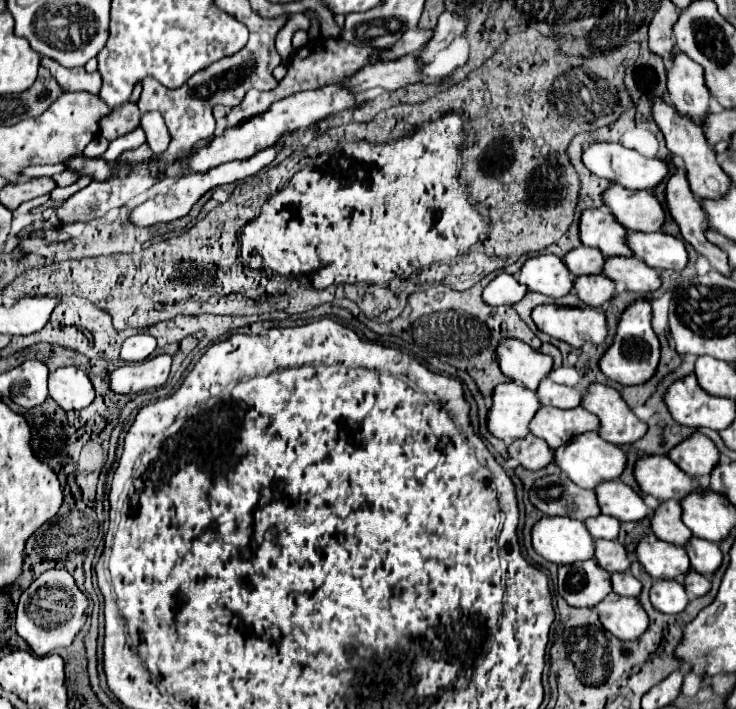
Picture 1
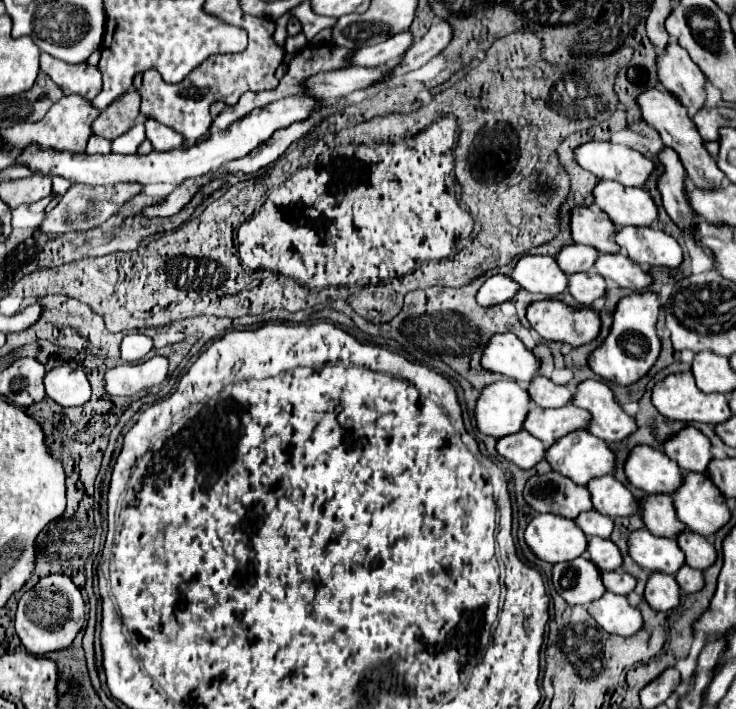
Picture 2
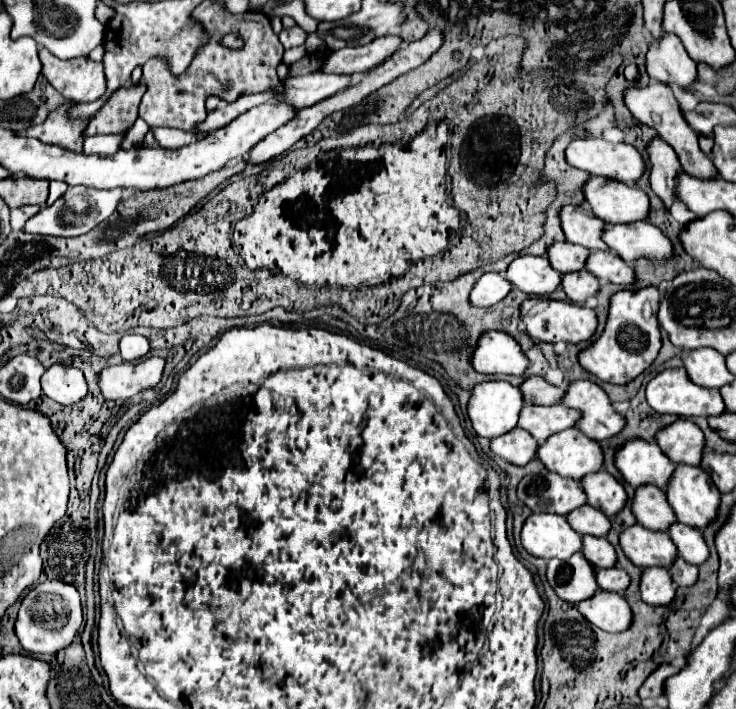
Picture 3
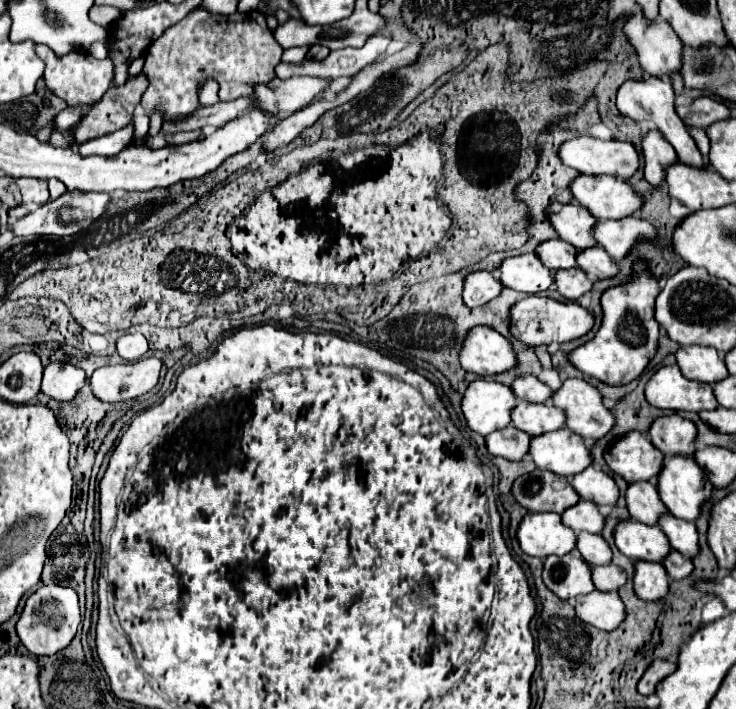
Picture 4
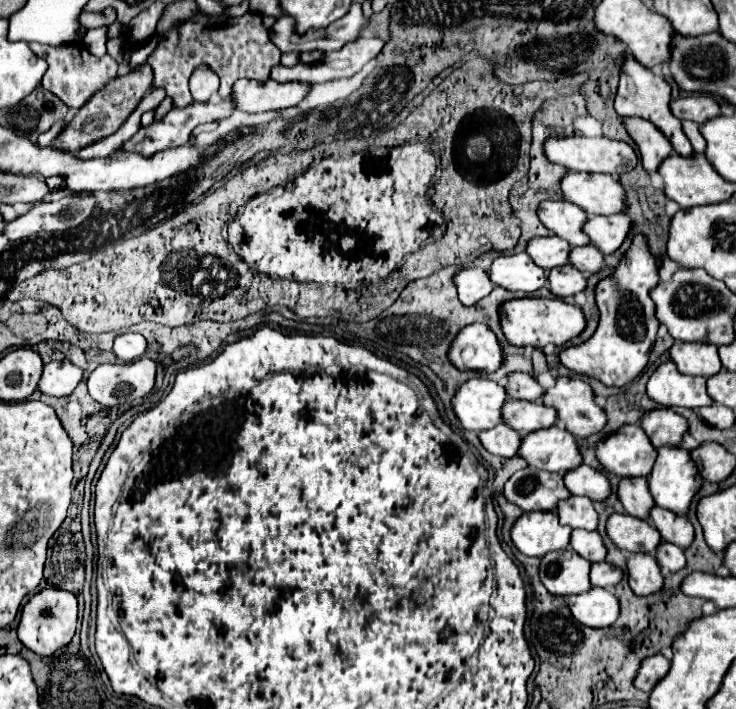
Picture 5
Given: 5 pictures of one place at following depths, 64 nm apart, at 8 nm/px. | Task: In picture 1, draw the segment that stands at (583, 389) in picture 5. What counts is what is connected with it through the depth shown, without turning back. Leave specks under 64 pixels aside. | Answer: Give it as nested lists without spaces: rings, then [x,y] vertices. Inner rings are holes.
[[[592,384],[588,394],[584,396],[582,404],[588,412],[596,414],[600,420],[598,434],[616,446],[626,446],[638,442],[646,430],[648,424],[642,422],[626,404],[626,400],[610,386],[604,384]]]

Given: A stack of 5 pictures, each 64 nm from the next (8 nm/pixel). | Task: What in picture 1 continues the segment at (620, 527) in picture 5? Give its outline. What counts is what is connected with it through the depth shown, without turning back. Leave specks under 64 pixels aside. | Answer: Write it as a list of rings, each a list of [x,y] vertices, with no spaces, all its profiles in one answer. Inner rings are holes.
[[[646,536],[644,540],[640,540],[636,556],[654,580],[678,580],[692,570],[690,558],[684,548],[664,544],[664,540],[656,536]]]

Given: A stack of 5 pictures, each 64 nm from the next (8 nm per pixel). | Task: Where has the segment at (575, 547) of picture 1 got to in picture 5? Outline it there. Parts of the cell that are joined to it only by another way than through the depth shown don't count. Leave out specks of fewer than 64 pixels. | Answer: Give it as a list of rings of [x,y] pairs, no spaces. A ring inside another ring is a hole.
[[[524,512],[514,528],[512,540],[526,556],[544,556],[554,550],[566,550],[572,528],[558,522],[554,512]]]

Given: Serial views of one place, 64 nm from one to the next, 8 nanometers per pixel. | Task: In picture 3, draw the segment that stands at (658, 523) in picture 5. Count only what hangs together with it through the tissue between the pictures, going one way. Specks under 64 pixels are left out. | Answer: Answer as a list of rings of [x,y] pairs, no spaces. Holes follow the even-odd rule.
[[[676,522],[670,530],[668,530],[672,542],[676,544],[680,556],[688,562],[688,564],[694,564],[694,566],[700,566],[708,560],[710,556],[710,550],[704,542],[704,536],[700,530],[696,528],[688,528],[686,524],[680,524]]]

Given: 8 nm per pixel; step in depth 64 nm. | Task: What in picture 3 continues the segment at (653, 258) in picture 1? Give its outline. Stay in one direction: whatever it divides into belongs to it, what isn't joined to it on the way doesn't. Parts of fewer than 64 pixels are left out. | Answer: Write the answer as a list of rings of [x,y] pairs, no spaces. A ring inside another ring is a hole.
[[[648,222],[632,224],[608,224],[604,230],[604,242],[610,250],[616,250],[624,262],[638,258],[646,260],[670,260],[674,258],[674,244],[656,226]]]

